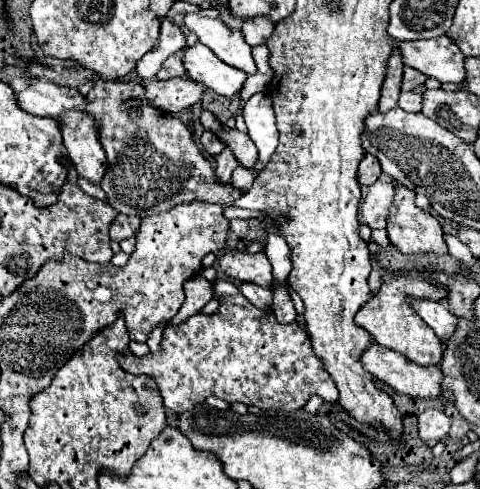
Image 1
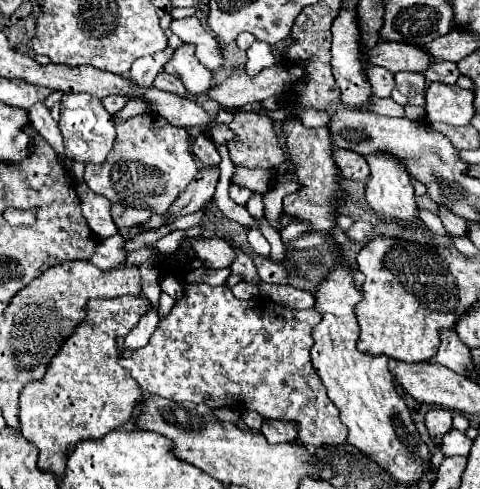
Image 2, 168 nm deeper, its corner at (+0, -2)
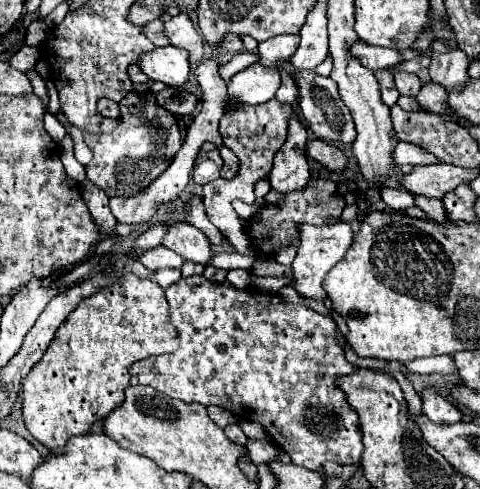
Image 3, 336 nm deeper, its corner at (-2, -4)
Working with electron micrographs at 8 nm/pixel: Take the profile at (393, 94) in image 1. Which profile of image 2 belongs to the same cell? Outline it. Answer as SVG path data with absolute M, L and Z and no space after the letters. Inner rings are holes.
M368 66L368 80L372 84L372 94L378 98L388 98L394 88L394 74L386 68Z

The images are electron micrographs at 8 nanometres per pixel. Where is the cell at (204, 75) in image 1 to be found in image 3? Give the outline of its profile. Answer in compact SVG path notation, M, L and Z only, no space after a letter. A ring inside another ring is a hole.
M176 46L156 48L156 52L146 52L140 60L140 68L150 80L160 80L168 86L184 86L190 78L188 52Z

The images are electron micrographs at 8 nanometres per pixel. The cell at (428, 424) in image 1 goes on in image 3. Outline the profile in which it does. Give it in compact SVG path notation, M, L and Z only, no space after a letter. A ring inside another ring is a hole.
M426 392L424 398L422 398L422 408L424 408L424 414L434 422L434 424L454 424L462 418L460 410L450 404L444 396L440 394L434 394L434 392Z

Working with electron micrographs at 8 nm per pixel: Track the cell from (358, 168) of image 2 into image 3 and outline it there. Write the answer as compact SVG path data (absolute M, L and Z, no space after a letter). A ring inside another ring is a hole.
M310 140L306 144L306 154L316 162L324 164L330 172L342 172L348 164L348 158L344 156L344 152L334 144L328 144L326 140Z

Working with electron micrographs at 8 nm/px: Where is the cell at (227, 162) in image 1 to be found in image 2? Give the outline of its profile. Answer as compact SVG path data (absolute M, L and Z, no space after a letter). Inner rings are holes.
M202 168L194 180L190 182L190 186L178 196L178 202L174 202L174 206L170 206L170 212L164 214L164 224L172 224L176 218L182 218L186 214L198 212L200 208L204 208L204 204L214 196L216 184L218 184L218 168Z

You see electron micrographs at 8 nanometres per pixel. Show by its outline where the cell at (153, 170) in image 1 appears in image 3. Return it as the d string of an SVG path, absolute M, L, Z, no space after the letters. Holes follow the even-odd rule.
M130 92L120 102L122 124L102 136L86 136L86 144L92 148L94 158L86 166L86 176L92 184L104 190L108 196L134 196L150 186L182 148L180 126L172 120L172 114L158 108L152 100L140 100L136 92Z

